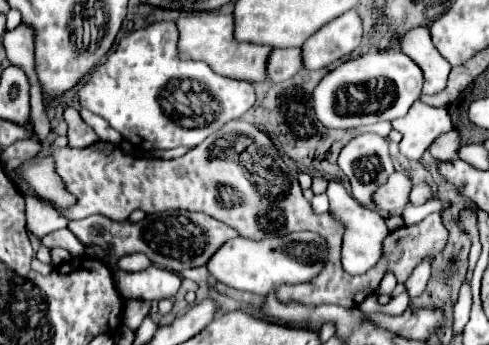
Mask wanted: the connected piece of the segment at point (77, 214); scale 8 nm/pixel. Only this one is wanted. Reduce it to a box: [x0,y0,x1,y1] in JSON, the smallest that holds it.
[37,120,446,308]

